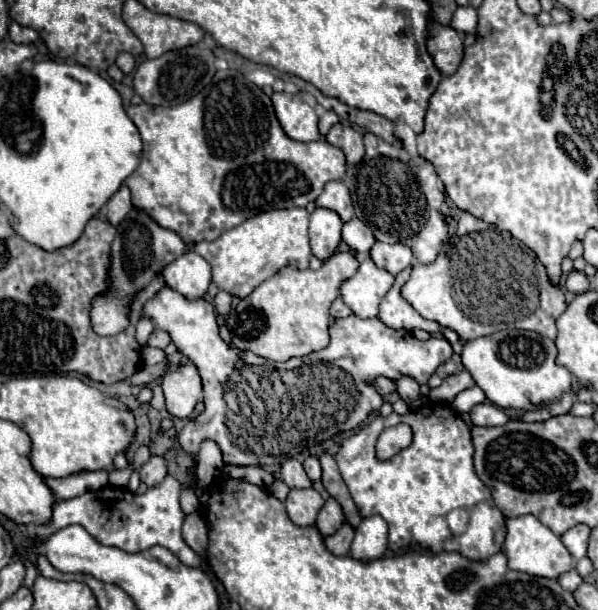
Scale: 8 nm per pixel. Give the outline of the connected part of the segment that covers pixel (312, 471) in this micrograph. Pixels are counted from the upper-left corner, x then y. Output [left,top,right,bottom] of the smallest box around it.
[303,457,321,481]

